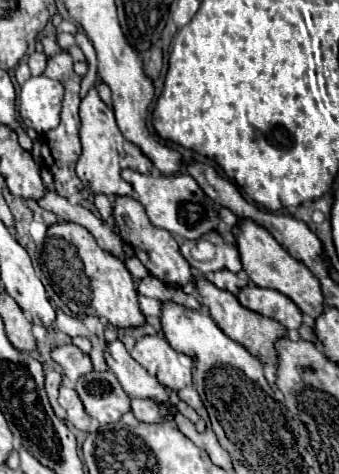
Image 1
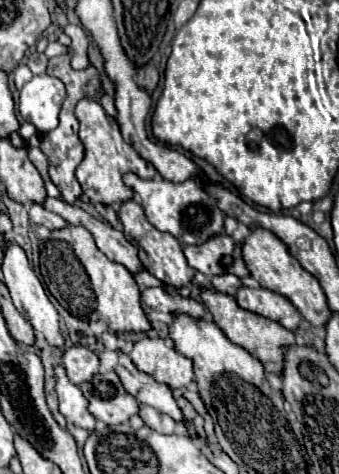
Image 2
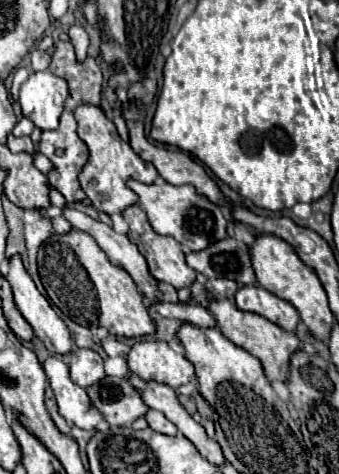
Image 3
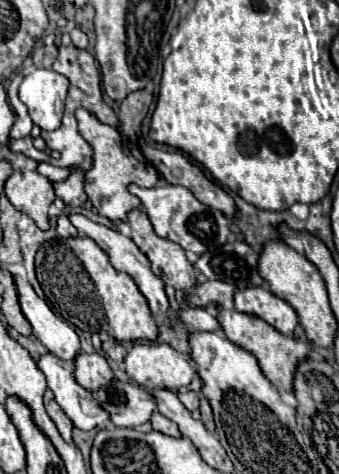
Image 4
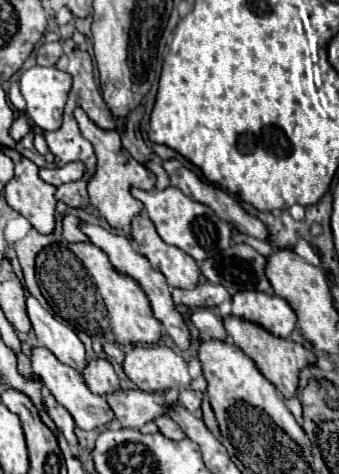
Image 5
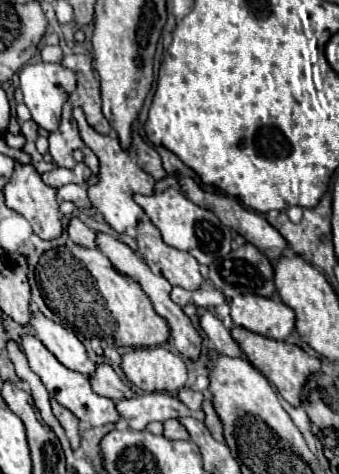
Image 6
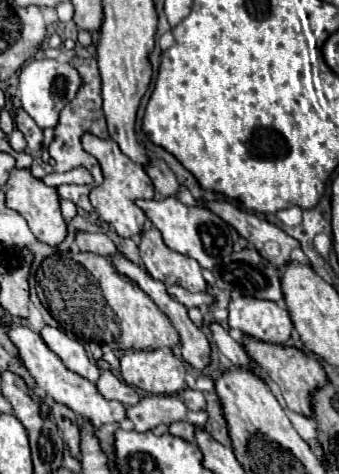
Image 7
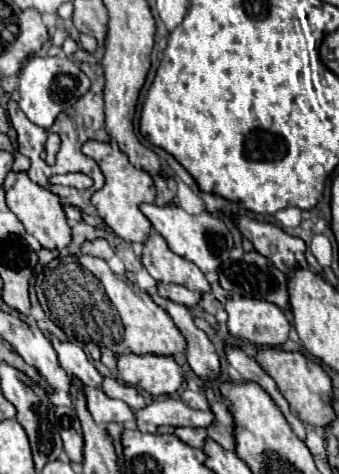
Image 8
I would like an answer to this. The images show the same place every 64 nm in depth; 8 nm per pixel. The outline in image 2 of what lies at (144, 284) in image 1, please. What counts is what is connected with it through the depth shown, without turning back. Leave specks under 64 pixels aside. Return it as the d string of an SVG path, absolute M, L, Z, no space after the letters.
M148 288L142 294L144 304L148 304L152 310L164 312L164 314L188 314L188 316L196 316L196 318L204 318L206 316L206 308L200 302L194 302L192 298L182 298L178 294L178 290L172 288Z

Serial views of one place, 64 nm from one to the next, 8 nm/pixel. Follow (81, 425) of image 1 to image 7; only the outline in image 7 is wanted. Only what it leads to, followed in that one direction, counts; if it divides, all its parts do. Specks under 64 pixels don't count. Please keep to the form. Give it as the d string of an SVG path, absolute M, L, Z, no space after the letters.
M10 322L8 326L2 324L6 328L6 334L8 338L16 344L18 348L18 354L24 362L24 366L30 370L30 374L36 378L38 386L46 392L48 398L60 402L60 404L66 404L68 408L72 408L78 416L82 418L88 418L96 428L100 428L102 424L108 424L108 422L122 422L126 418L126 406L122 402L116 402L116 400L106 400L104 396L100 396L98 388L88 382L86 378L70 372L62 360L46 346L46 342L42 340L42 336L34 330L30 330L28 326L22 326L22 324L14 324Z

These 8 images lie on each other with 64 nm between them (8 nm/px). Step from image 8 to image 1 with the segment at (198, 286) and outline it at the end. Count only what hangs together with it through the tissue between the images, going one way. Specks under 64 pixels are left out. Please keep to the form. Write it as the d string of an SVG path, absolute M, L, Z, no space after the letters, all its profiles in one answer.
M118 196L114 202L114 220L116 220L116 226L120 230L122 240L134 248L136 256L152 276L156 276L158 280L162 280L168 286L180 286L180 288L192 280L190 264L180 254L178 240L168 230L152 226L148 216L146 216L144 206L138 200L134 200L130 196Z

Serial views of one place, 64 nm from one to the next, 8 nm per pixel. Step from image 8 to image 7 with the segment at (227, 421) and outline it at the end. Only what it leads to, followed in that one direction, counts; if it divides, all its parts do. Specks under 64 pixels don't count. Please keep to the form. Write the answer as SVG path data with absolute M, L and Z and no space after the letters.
M206 394L206 400L208 400L206 412L208 412L210 420L208 420L208 424L204 426L204 430L206 430L214 440L218 440L220 444L230 446L230 440L228 440L228 424L226 424L226 418L224 418L224 412L222 412L222 406L220 406L218 396Z

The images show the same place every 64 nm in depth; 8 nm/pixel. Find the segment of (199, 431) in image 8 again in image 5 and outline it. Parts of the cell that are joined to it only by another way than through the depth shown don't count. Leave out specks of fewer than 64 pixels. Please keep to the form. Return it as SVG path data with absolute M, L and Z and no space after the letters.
M168 416L158 418L156 424L158 424L160 432L162 432L166 438L170 438L170 440L182 440L182 438L186 436L186 434L182 432L182 428L180 428L172 418L168 418Z

